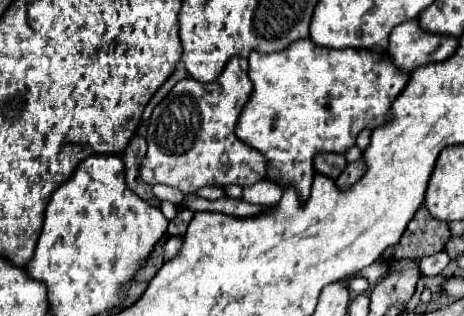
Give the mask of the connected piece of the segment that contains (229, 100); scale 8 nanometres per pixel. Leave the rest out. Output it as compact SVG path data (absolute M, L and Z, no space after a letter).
M234 56L214 82L180 80L168 96L154 108L148 124L148 152L140 166L140 178L146 184L166 184L194 194L202 186L252 186L264 180L266 162L250 146L244 146L236 134L236 120L250 100L252 80L248 78L248 60Z

